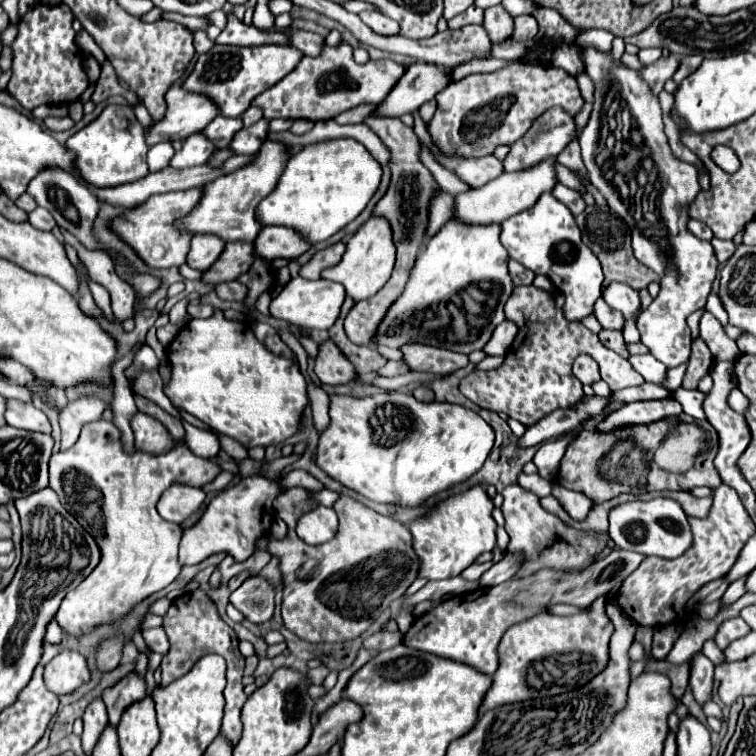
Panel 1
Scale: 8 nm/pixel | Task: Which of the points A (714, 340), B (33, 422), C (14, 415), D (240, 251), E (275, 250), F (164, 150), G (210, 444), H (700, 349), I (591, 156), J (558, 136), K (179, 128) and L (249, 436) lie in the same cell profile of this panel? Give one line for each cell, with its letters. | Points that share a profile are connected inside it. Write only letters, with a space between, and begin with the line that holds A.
A
B C
D
E
F
G
H
I
J
K
L

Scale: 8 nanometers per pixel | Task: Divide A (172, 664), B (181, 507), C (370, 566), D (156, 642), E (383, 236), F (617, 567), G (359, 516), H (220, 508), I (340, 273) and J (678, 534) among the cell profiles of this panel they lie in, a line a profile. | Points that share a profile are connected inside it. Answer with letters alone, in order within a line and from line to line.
A
B
C G
D
E I
F
H
J

